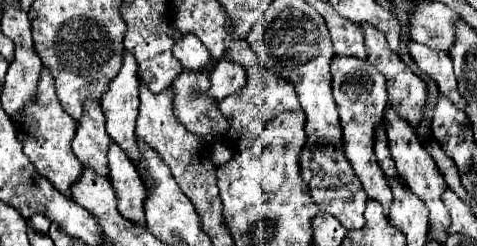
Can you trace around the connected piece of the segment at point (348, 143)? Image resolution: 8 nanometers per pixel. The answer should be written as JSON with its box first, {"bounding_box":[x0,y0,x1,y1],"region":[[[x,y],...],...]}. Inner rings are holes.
{"bounding_box":[332,55,390,213],"region":[[[334,55],[332,63],[332,89],[334,89],[334,99],[340,111],[340,125],[342,125],[342,147],[346,159],[352,163],[354,171],[358,173],[358,179],[362,181],[366,193],[374,199],[378,199],[386,213],[390,211],[390,187],[386,185],[386,179],[382,175],[382,169],[376,161],[374,155],[374,139],[378,125],[382,121],[382,111],[388,101],[386,93],[386,79],[380,71],[374,69],[374,65],[368,59],[360,57],[344,57],[344,55]]]}

